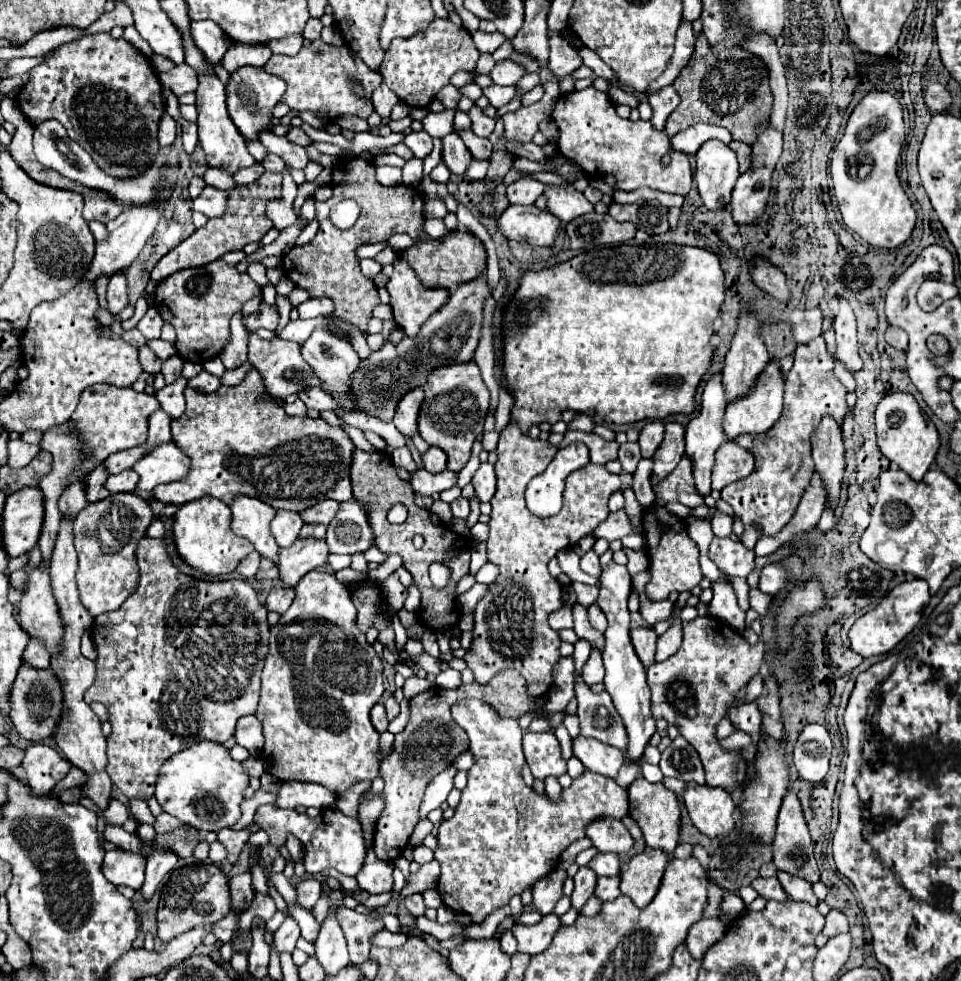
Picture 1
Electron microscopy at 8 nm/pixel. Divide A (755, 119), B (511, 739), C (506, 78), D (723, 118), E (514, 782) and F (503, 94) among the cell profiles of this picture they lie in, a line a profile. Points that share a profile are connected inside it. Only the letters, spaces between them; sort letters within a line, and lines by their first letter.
A D
B E
C
F

